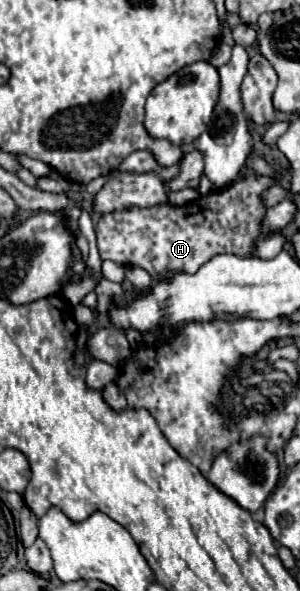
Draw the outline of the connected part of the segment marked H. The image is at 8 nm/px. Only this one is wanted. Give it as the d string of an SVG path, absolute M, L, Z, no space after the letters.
M246 176L240 182L234 182L232 186L226 186L222 190L216 190L208 196L202 196L200 202L186 206L154 206L154 208L130 208L124 212L112 212L104 214L96 226L96 238L98 238L98 250L102 260L114 260L120 266L142 266L152 278L170 276L174 270L184 270L188 274L194 274L204 262L208 262L212 256L228 252L236 256L252 256L252 246L256 240L266 238L260 234L258 226L264 218L264 204L260 202L260 194L272 186L270 178L264 176Z

